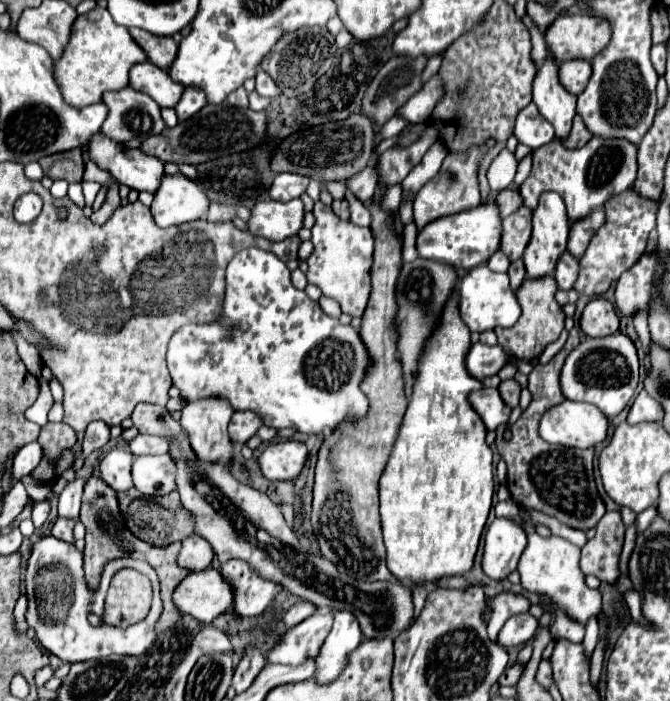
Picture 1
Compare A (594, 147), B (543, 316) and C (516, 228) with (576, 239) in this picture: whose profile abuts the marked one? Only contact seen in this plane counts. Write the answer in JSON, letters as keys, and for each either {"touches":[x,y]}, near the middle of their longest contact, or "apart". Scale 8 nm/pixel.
{"A":{"touches":[587,215]},"B":"apart","C":"apart"}

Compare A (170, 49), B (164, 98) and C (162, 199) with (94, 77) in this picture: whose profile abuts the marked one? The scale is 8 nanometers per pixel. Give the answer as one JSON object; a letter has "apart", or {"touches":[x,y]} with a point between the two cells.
{"A":{"touches":[138,44]},"B":{"touches":[132,67]},"C":"apart"}

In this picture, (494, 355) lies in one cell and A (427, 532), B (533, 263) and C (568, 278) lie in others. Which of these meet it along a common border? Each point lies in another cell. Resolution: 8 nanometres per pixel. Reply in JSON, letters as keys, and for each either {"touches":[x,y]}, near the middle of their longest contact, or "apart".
{"A":{"touches":[465,366]},"B":"apart","C":"apart"}

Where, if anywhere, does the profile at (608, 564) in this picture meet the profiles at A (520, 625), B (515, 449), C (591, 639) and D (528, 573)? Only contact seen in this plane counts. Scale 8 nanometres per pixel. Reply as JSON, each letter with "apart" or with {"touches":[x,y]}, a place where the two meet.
{"A":"apart","B":{"touches":[600,519]},"C":"apart","D":{"touches":[579,564]}}

